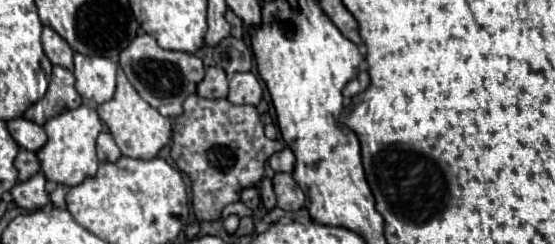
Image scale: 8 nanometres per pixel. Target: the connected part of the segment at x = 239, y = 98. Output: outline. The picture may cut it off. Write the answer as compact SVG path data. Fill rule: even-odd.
M245 72L245 74L235 74L231 78L227 100L231 100L233 104L257 106L261 102L261 94L263 90L261 90L259 80L251 72Z

